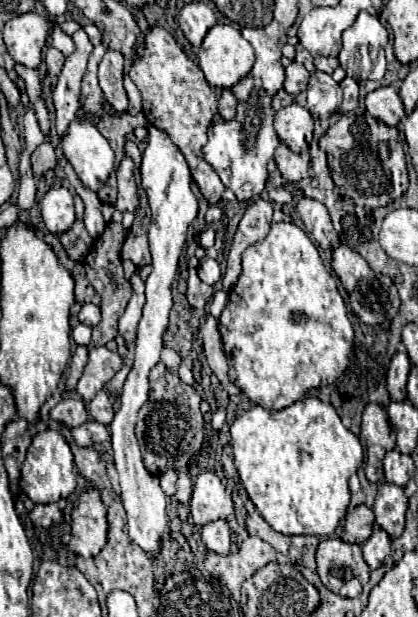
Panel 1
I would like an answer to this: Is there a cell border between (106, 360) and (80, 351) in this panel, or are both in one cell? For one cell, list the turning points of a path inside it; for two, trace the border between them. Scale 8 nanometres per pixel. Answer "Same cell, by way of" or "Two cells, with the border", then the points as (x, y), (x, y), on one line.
Two cells, with the border (74, 392), (74, 389), (78, 384), (79, 378), (81, 378), (82, 376), (83, 370), (85, 369), (88, 360), (88, 347)

